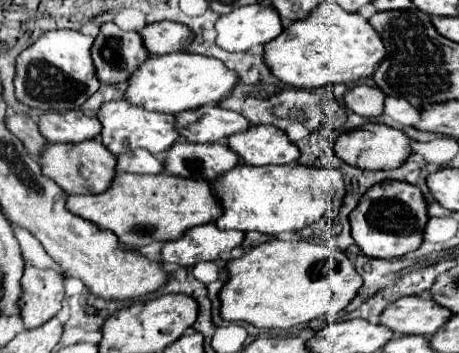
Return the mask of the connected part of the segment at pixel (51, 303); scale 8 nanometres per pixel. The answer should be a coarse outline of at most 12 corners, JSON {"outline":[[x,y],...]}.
{"outline":[[27,263],[21,319],[35,329],[55,317],[65,297],[59,271]]}

